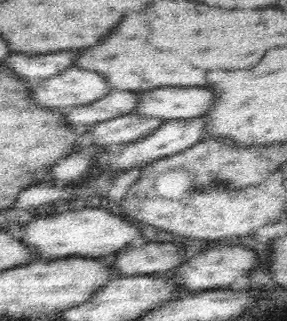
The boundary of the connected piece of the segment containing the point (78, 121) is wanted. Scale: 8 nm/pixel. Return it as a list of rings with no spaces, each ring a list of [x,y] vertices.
[[[111,91],[99,101],[93,101],[89,105],[67,108],[63,110],[65,122],[75,126],[77,132],[85,133],[87,127],[95,127],[103,121],[129,115],[139,105],[139,92]]]

